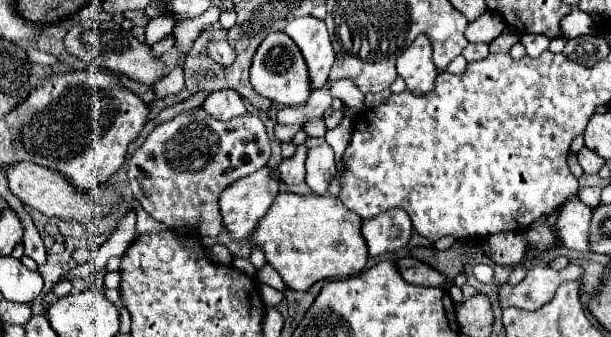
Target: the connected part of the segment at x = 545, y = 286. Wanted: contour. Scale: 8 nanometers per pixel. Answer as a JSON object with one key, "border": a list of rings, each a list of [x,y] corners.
{"border":[[[569,264],[563,270],[553,270],[549,266],[533,266],[525,280],[517,286],[511,286],[509,282],[499,284],[499,306],[501,310],[515,306],[521,310],[539,310],[543,304],[551,302],[555,296],[555,290],[561,282],[567,280],[579,280],[583,274],[581,266]]]}

